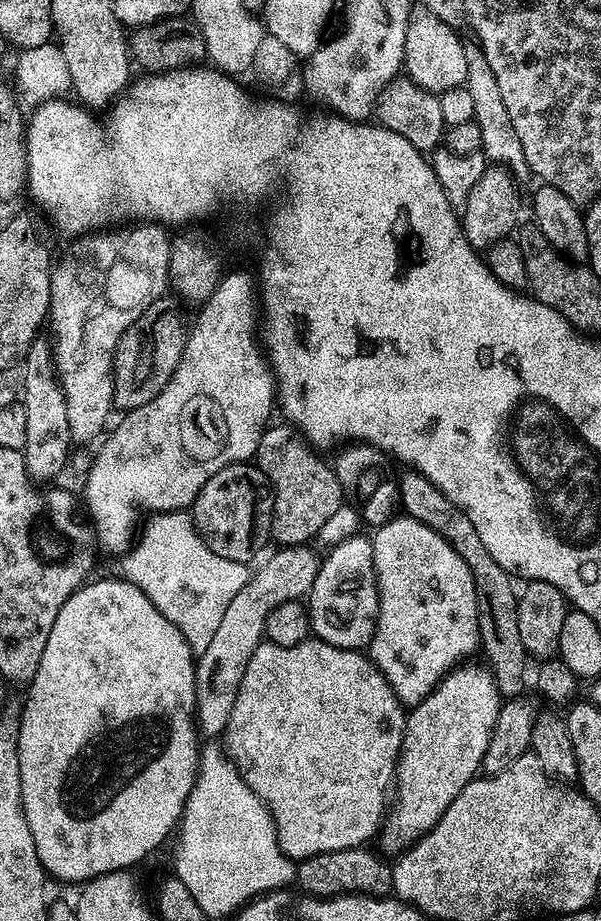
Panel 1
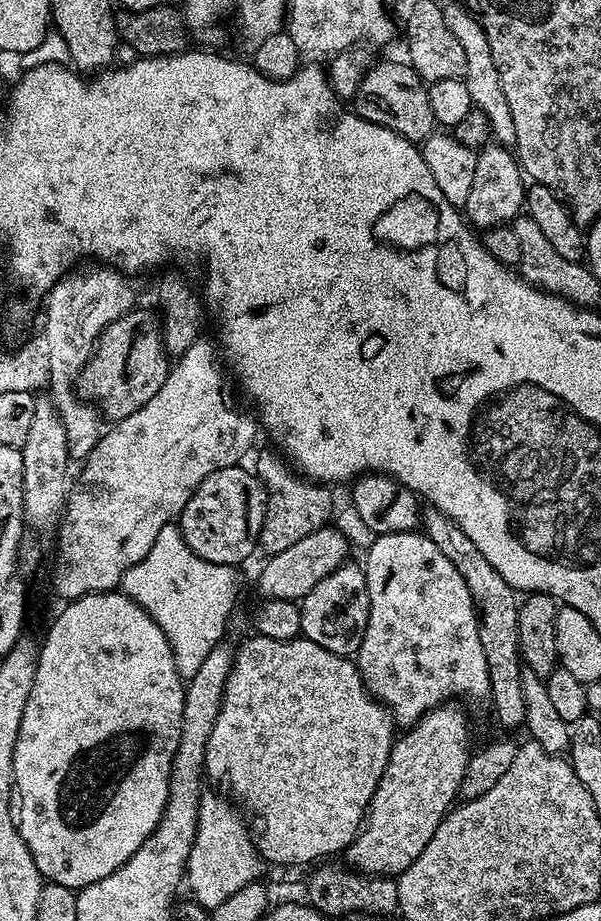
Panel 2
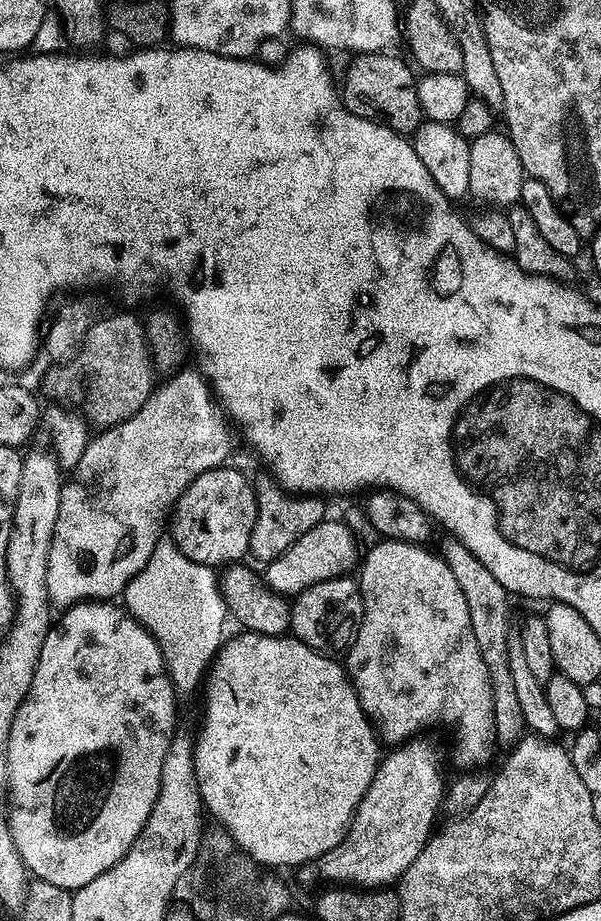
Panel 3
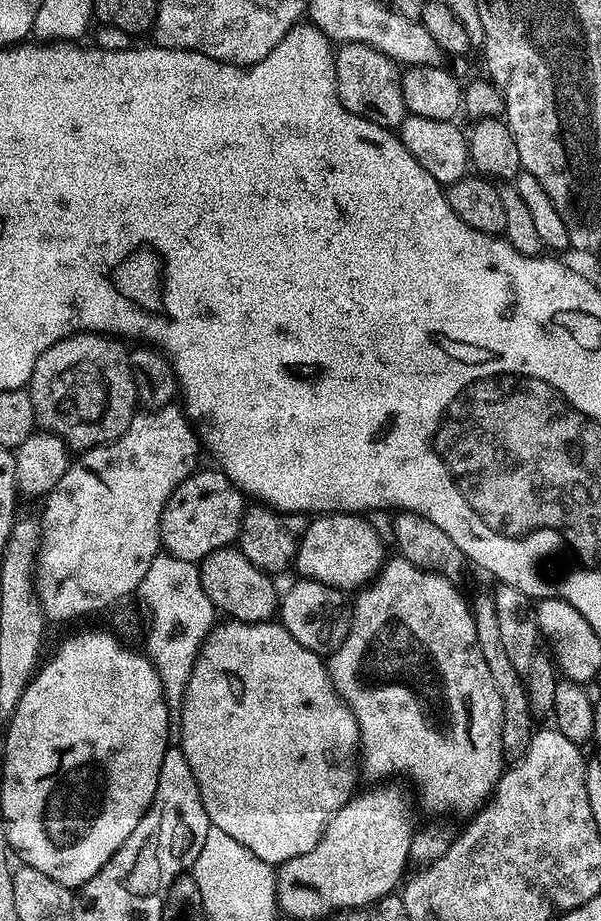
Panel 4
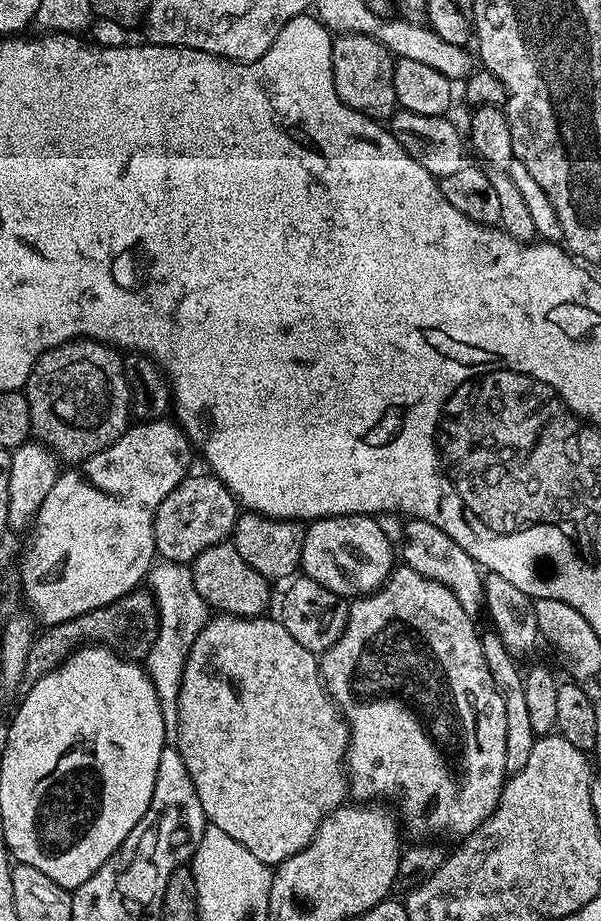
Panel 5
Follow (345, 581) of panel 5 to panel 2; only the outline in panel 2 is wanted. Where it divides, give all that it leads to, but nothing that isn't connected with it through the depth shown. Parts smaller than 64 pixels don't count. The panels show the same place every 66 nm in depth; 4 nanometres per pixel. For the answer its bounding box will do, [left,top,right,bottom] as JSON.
[260,526,350,602]

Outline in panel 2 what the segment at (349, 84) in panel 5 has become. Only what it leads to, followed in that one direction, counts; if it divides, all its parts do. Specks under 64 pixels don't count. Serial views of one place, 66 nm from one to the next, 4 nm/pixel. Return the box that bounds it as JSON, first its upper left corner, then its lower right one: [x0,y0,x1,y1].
[354,60,437,142]

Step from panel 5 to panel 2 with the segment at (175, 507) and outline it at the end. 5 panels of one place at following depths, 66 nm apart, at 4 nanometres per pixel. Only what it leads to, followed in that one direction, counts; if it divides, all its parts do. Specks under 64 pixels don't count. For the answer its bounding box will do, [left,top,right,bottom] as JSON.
[178,466,268,566]

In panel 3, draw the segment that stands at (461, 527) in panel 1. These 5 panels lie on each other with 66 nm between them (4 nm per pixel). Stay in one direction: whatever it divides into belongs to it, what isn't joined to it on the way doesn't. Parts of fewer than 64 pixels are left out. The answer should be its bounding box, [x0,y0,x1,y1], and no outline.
[441,538,526,750]

